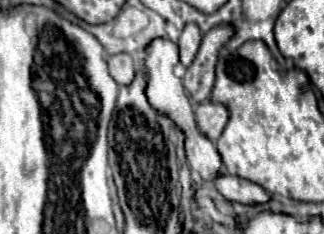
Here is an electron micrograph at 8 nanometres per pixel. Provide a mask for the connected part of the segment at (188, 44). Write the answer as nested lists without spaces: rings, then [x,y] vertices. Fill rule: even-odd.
[[[186,24],[186,28],[182,30],[180,38],[178,38],[178,46],[180,46],[180,62],[188,68],[200,48],[202,42],[202,34],[198,30],[196,24]]]

